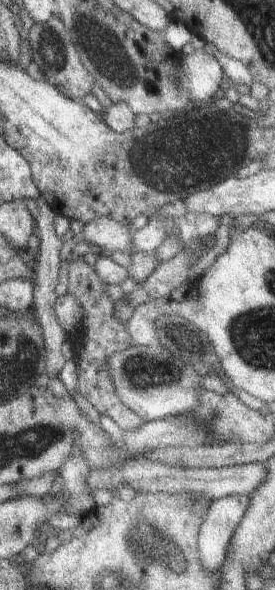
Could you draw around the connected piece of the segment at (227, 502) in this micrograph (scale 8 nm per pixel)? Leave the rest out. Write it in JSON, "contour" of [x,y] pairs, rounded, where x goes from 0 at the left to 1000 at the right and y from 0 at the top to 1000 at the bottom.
{"contour":[[[844,837],[764,849],[716,903],[724,956],[793,968],[818,949],[851,895],[902,859],[909,837]]]}

